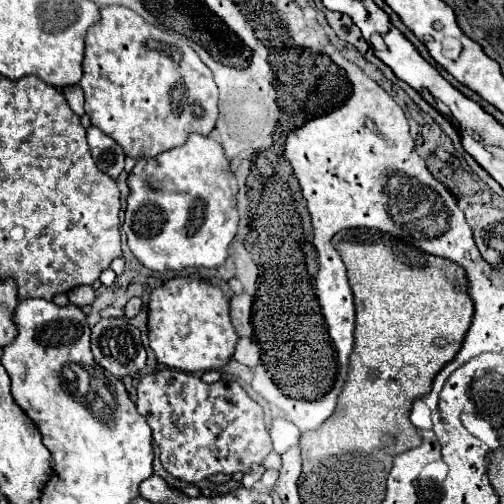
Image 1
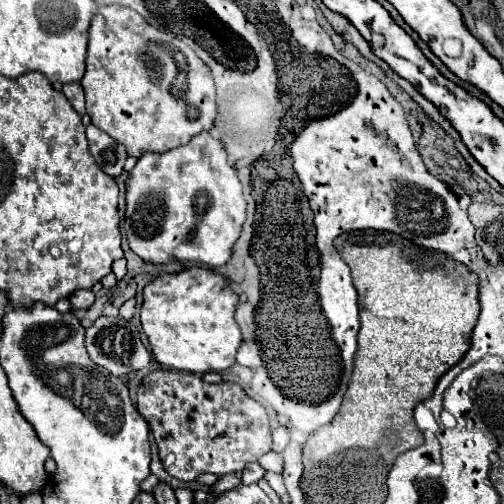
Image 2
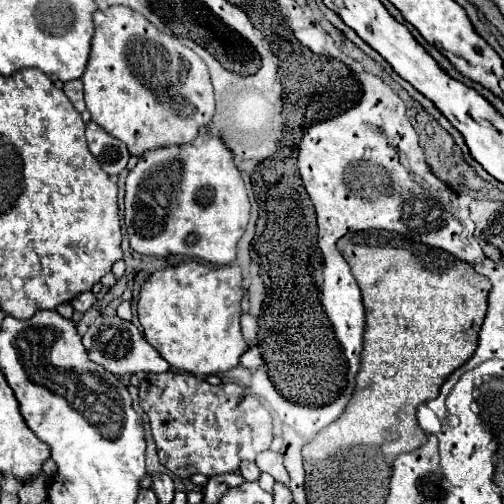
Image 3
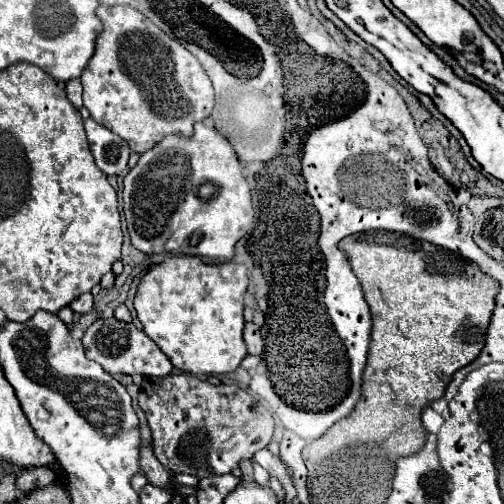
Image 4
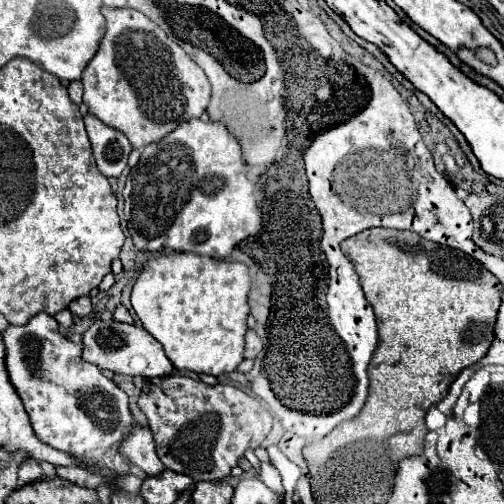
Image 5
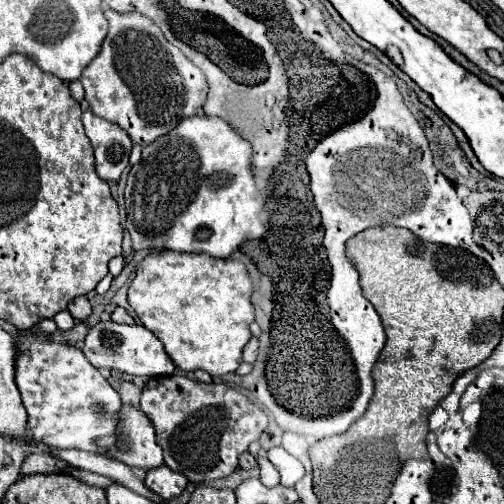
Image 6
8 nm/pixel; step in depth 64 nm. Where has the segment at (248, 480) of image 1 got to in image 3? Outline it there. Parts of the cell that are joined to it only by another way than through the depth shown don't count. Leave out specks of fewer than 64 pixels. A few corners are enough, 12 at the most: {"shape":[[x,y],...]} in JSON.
{"shape":[[242,462],[244,480],[258,480],[260,468],[254,462]]}

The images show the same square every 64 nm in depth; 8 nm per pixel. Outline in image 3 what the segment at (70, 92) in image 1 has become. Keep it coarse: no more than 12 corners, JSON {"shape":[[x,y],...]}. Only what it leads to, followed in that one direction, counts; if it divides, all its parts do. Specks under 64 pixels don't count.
{"shape":[[82,82],[64,84],[64,92],[78,112],[84,112]]}

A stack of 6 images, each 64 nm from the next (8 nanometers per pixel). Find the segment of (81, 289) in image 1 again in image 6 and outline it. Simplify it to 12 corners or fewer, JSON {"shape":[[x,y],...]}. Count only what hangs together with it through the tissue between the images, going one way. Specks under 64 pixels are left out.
{"shape":[[86,296],[74,298],[70,314],[80,322],[92,314]]}

